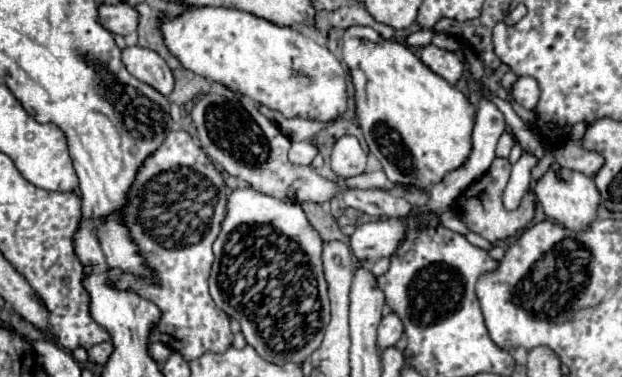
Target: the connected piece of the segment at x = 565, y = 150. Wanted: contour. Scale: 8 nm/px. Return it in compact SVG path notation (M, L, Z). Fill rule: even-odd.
M578 122L572 130L572 138L566 140L562 146L558 146L554 150L554 156L556 156L556 162L562 166L562 168L570 168L570 170L578 170L586 176L592 176L594 172L600 170L604 158L596 152L588 152L588 150L582 150L580 146L580 138L586 130L586 124L584 122Z

